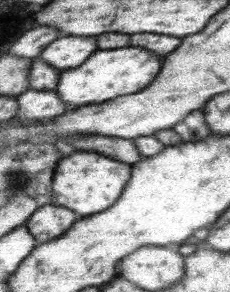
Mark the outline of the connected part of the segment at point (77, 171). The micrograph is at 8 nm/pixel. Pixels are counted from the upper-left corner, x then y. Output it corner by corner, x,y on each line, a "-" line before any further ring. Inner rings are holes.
77,151
61,159
61,165
57,165
55,177
53,177
53,201
51,203
65,205
67,209
73,209
75,213
81,214
83,218
104,212
119,200
119,195
123,193
131,177
129,173
131,173
131,165
127,163
115,161
105,155
97,155
97,153

